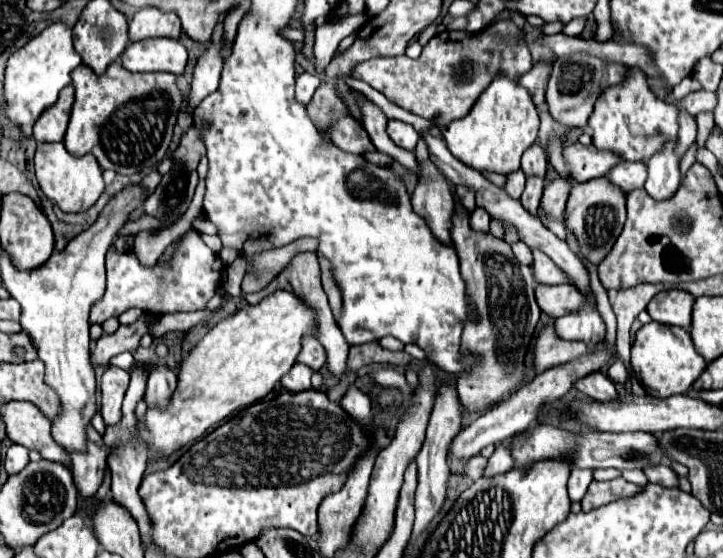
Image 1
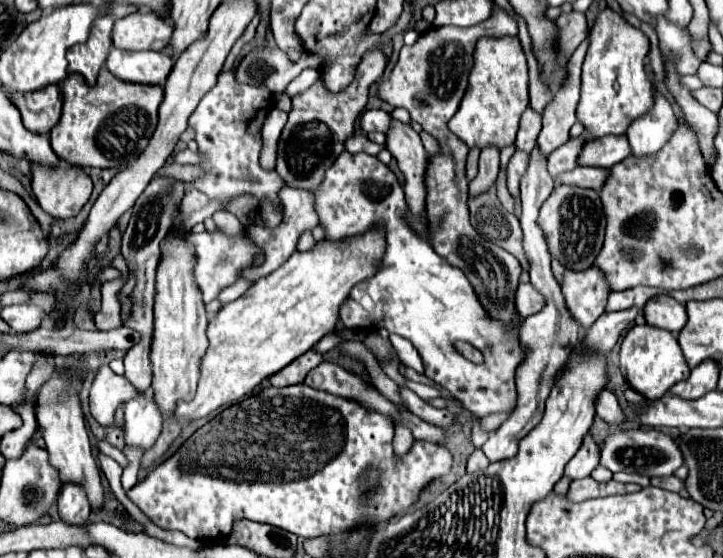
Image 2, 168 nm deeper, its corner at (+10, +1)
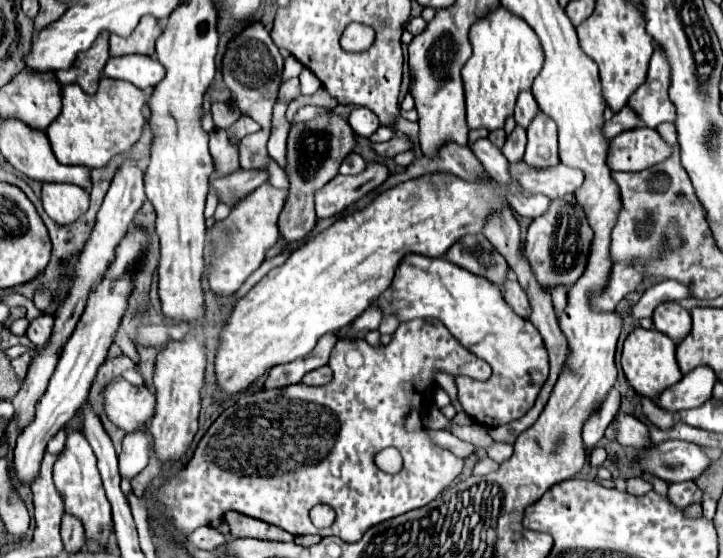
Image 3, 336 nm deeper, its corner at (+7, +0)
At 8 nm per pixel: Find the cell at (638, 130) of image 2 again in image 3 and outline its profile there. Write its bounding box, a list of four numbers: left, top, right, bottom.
[628,48,676,128]

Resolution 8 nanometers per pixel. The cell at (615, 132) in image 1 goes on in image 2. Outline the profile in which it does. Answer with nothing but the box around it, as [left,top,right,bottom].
[577,7,653,137]

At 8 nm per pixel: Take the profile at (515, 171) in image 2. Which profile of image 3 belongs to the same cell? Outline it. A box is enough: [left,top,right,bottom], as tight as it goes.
[502,126,526,164]

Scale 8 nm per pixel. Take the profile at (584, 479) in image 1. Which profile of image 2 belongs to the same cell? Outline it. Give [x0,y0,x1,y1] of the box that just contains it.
[565,435,599,479]

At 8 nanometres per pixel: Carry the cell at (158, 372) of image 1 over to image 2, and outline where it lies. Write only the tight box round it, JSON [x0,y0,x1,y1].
[123,391,161,451]

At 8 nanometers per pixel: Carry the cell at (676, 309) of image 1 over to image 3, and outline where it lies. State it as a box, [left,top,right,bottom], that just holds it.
[652,302,692,342]

